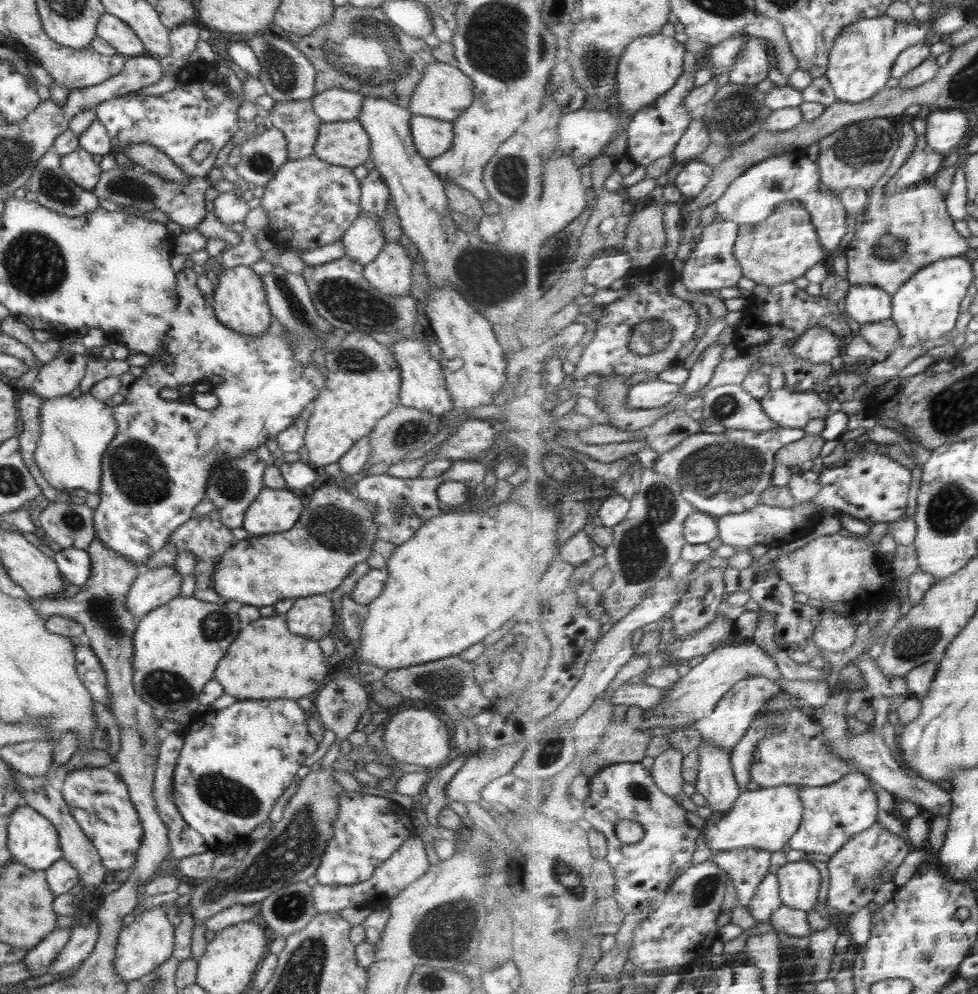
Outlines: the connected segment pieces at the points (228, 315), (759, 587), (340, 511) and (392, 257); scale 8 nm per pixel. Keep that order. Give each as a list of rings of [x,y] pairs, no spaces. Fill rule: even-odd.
[[[239,265],[223,269],[213,278],[213,313],[224,326],[245,335],[261,335],[268,331],[274,318],[269,309],[262,276],[254,273],[247,265]]]
[[[782,575],[763,577],[760,582],[755,581],[751,588],[754,600],[766,612],[778,614],[777,633],[775,638],[782,649],[797,663],[812,662],[822,654],[822,647],[815,641],[815,634],[819,624],[823,621],[823,608],[809,606],[806,603],[796,602],[796,589]]]
[[[322,483],[314,491],[314,494],[312,494],[310,507],[306,509],[304,508],[300,514],[300,518],[296,524],[290,528],[290,530],[261,536],[249,535],[246,539],[232,543],[232,547],[222,554],[221,560],[219,560],[215,566],[213,574],[213,587],[215,588],[215,591],[225,600],[225,602],[236,601],[243,605],[257,606],[258,608],[261,608],[262,606],[272,606],[275,602],[282,599],[297,599],[300,597],[309,597],[313,594],[324,595],[326,592],[332,592],[342,584],[342,581],[351,573],[355,564],[364,562],[372,554],[372,545],[374,545],[374,541],[377,540],[376,533],[378,533],[378,525],[373,519],[374,515],[375,510],[373,509],[373,506],[365,500],[362,500],[360,497],[357,497],[351,488],[345,484],[344,486],[338,486],[337,484],[334,484],[334,486],[326,486],[325,483]]]
[[[399,241],[386,243],[378,256],[363,266],[364,278],[391,297],[410,295],[413,259]]]

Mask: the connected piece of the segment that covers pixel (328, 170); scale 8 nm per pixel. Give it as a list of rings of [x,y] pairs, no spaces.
[[[315,154],[288,160],[266,183],[261,206],[268,214],[272,232],[286,230],[286,238],[274,238],[276,244],[295,250],[310,250],[341,240],[346,229],[358,218],[361,181],[351,169],[320,160]]]

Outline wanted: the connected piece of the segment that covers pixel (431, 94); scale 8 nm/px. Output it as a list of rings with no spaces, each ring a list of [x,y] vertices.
[[[442,62],[426,66],[423,77],[411,96],[412,114],[454,122],[468,108],[474,98],[474,83],[457,67]]]

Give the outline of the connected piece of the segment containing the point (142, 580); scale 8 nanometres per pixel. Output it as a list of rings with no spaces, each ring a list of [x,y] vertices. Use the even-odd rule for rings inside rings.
[[[174,563],[160,568],[145,568],[131,584],[125,607],[134,616],[143,617],[157,606],[180,596],[182,580]]]

